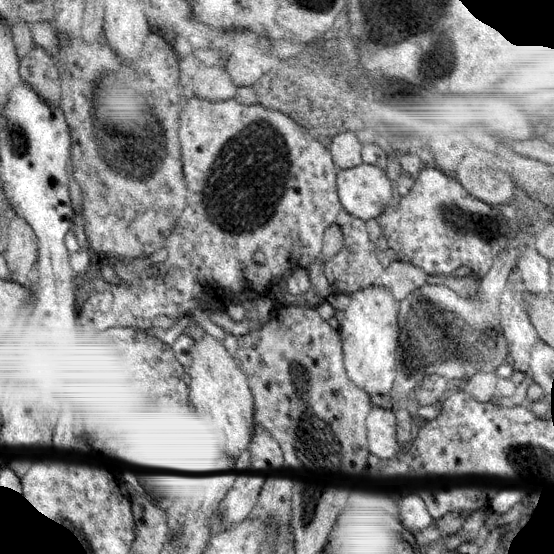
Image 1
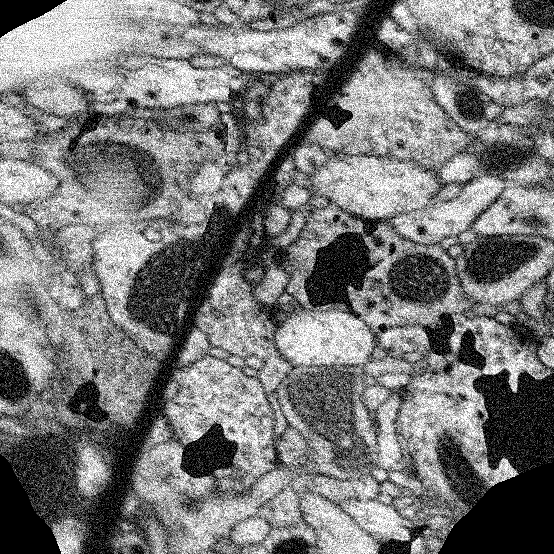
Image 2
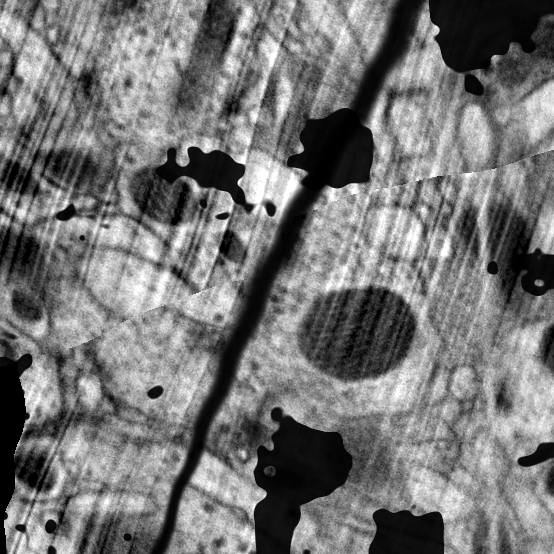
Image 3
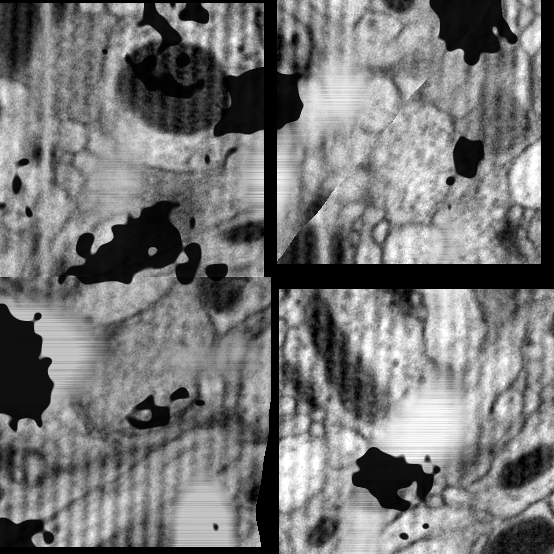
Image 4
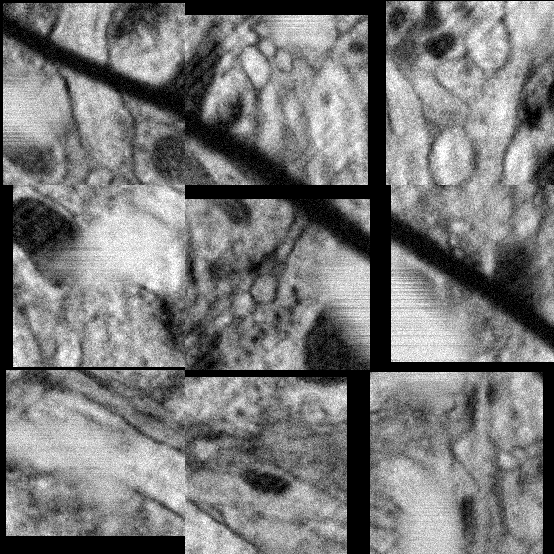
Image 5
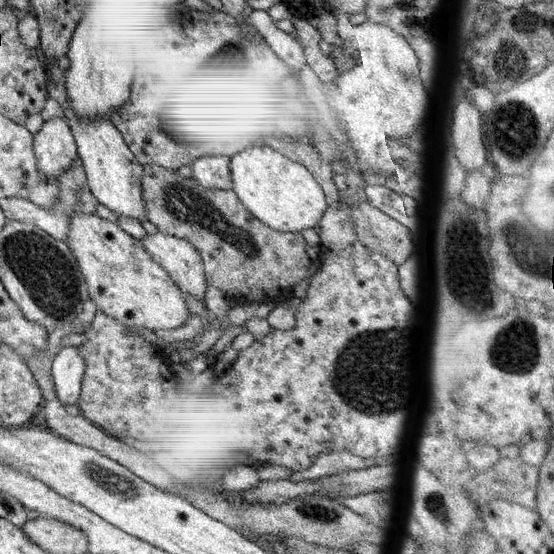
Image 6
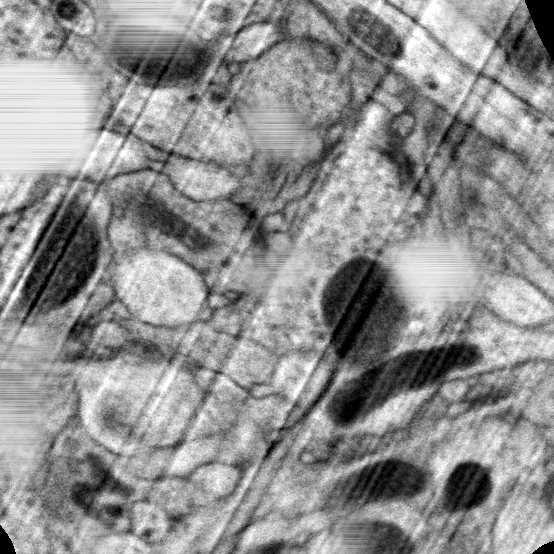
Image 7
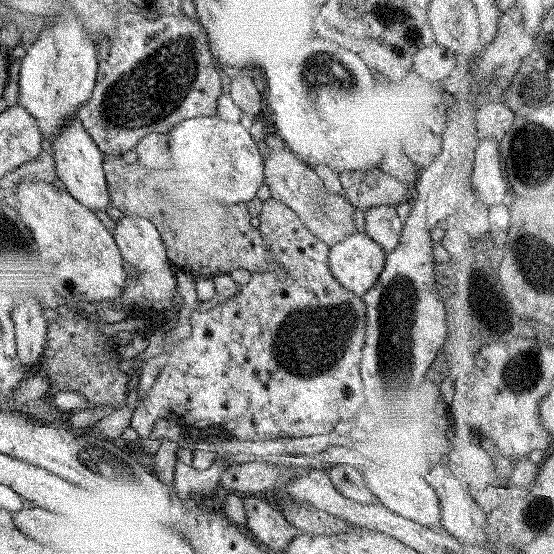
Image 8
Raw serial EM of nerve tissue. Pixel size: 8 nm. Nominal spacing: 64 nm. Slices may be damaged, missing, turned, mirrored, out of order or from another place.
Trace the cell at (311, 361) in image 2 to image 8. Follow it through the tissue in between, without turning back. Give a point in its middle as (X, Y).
(220, 159)

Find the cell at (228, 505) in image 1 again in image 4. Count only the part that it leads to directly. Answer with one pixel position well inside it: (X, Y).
(410, 526)

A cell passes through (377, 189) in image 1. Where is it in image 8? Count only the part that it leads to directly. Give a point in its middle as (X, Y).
(356, 263)

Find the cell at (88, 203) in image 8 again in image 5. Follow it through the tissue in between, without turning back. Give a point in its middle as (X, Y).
(106, 127)

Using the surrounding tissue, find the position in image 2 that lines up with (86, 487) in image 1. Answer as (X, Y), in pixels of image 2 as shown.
(473, 30)

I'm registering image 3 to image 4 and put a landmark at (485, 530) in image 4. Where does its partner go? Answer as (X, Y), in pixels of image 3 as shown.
(51, 237)

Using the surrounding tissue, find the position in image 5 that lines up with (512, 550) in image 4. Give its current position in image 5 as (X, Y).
(50, 231)

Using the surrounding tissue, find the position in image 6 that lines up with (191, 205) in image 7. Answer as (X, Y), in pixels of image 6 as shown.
(204, 248)

